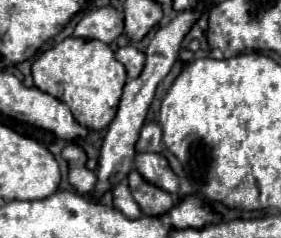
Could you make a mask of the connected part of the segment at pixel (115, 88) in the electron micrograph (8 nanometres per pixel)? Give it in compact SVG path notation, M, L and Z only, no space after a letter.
M66 37L58 45L46 49L32 63L32 77L40 91L64 101L80 125L102 131L116 115L122 87L126 83L126 69L116 61L110 45L96 39L86 41L80 37Z

